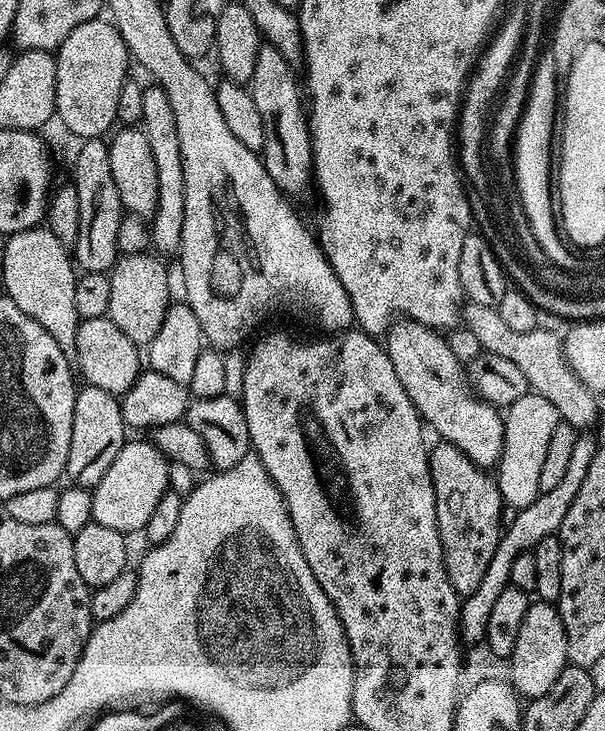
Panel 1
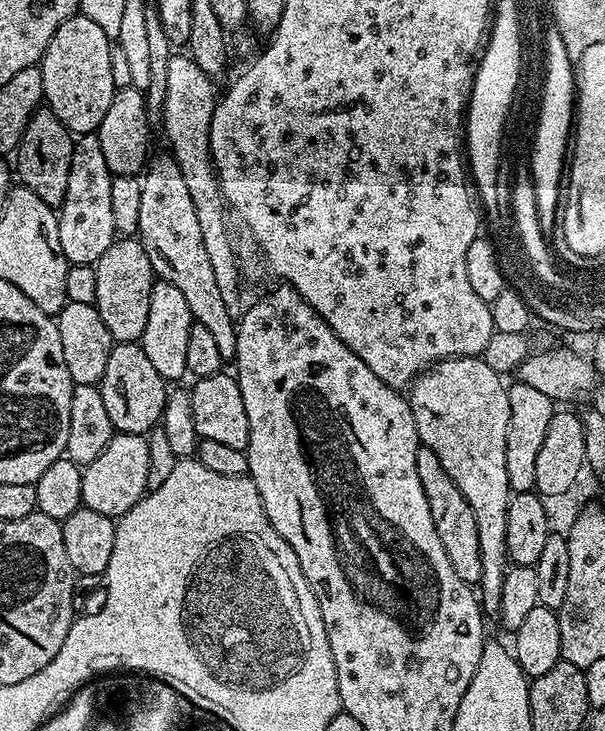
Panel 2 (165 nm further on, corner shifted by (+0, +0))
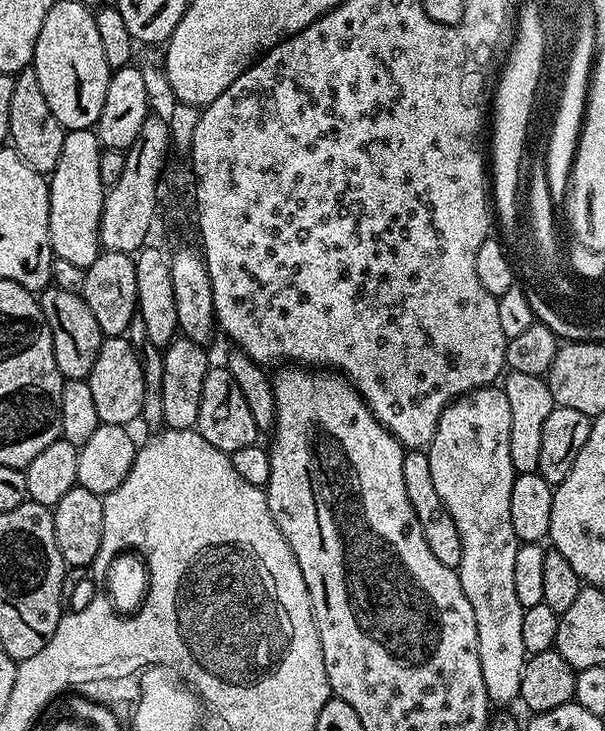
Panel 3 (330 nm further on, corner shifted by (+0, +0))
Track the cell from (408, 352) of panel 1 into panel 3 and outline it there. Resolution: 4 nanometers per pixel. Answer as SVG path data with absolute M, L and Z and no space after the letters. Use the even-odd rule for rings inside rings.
M503 387L476 388L446 405L426 451L434 490L438 490L438 498L442 498L450 518L454 518L454 526L458 526L458 538L462 538L462 562L458 571L462 590L466 590L466 598L470 606L474 606L482 682L486 682L488 698L493 705L515 705L520 699L520 679L526 653L522 646L524 607L522 602L518 602L514 587L514 554L518 554L521 541L514 534L514 522L510 522L510 490L518 474L510 462L510 402L506 402Z

